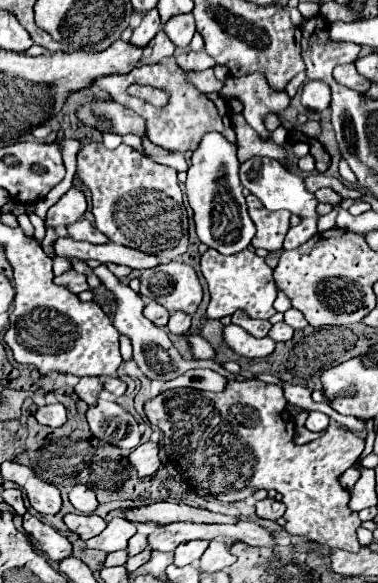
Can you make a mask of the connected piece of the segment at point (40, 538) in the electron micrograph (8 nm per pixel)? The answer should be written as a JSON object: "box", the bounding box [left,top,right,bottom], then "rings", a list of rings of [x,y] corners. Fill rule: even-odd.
{"box":[24,512,72,560],"rings":[[[30,512],[24,514],[24,532],[28,534],[30,542],[44,552],[50,560],[62,560],[72,554],[70,540],[60,534],[56,528],[44,524],[40,518],[32,516]]]}

